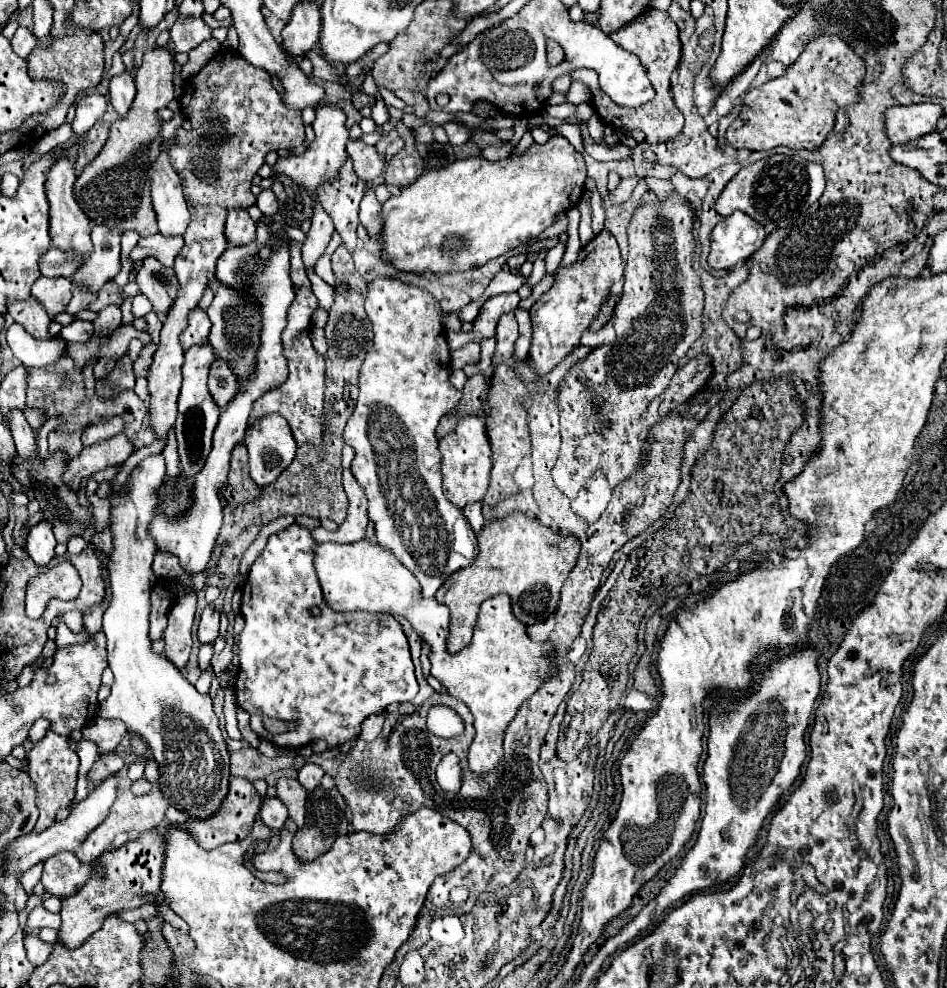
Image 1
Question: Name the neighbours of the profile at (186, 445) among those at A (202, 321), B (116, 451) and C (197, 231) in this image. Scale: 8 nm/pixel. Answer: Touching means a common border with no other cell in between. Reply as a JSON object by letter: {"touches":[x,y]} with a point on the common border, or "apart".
{"A":{"touches":[196,346]},"B":"apart","C":{"touches":[179,390]}}

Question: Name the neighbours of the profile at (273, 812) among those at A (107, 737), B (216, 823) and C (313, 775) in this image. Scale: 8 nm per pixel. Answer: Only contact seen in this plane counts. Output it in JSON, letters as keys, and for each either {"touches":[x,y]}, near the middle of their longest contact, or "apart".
{"A":"apart","B":{"touches":[259,806]},"C":"apart"}

